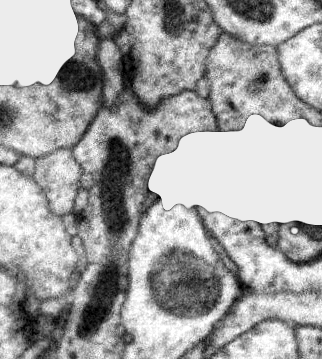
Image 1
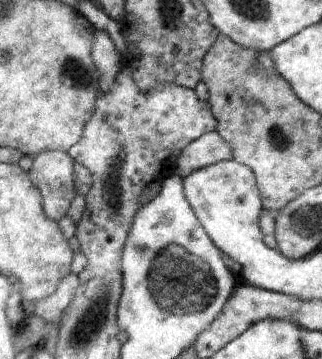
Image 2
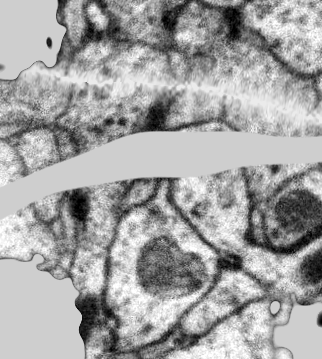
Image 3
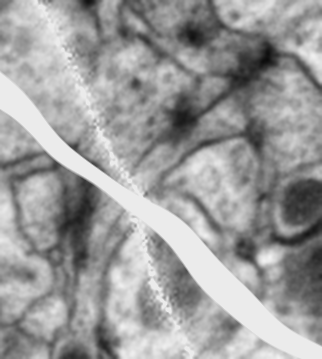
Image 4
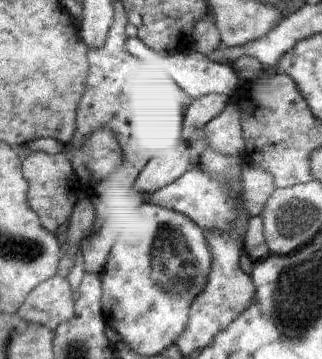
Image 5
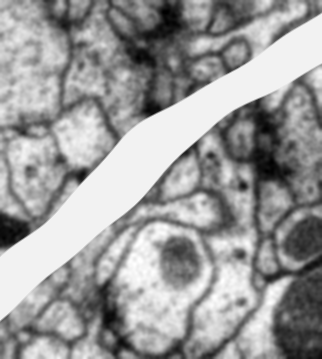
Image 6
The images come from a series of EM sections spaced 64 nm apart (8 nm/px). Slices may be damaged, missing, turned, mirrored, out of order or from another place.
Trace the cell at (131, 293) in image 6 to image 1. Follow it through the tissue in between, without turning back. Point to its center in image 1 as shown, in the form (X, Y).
(178, 290)

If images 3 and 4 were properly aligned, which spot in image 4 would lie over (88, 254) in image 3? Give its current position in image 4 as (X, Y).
(88, 280)

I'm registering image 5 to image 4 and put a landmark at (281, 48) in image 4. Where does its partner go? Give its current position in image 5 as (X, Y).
(275, 68)

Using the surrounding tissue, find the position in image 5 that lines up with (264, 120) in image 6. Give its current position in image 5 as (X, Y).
(252, 106)

